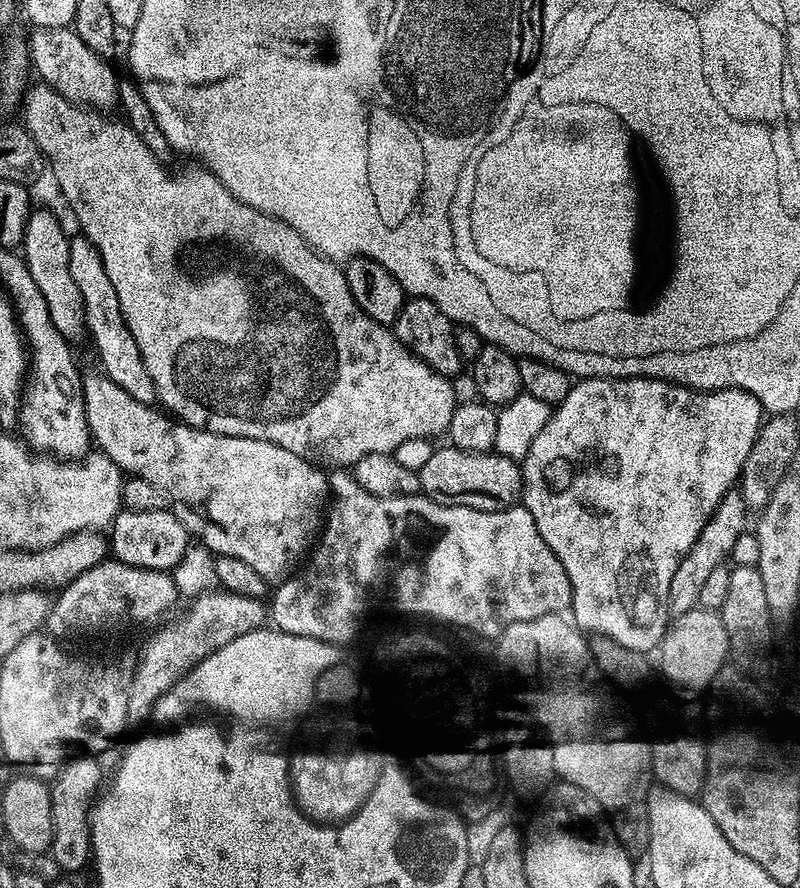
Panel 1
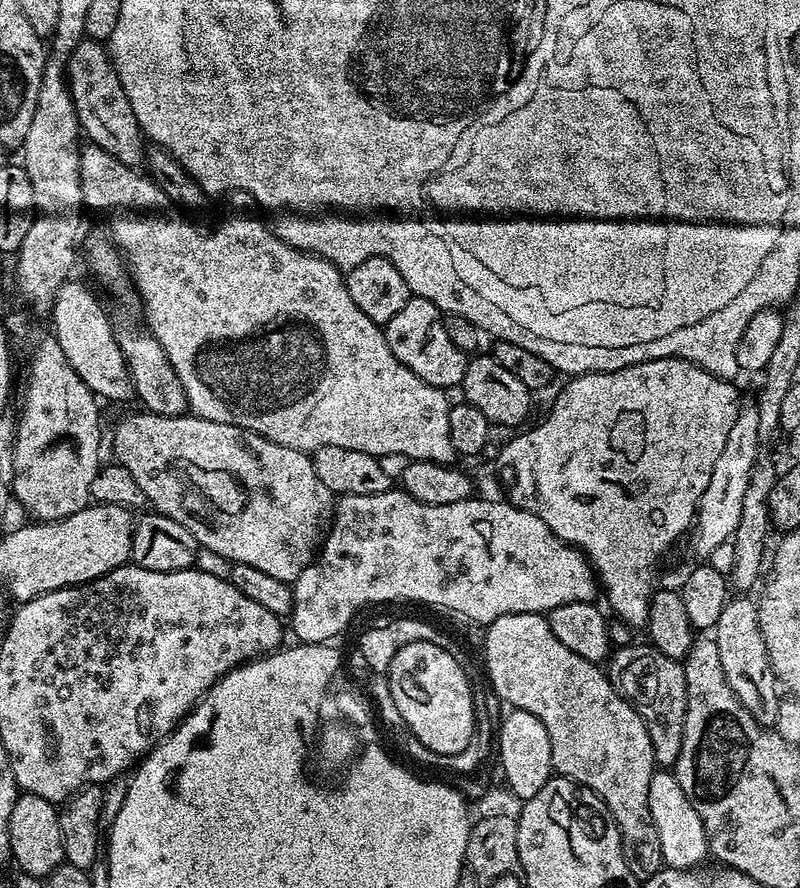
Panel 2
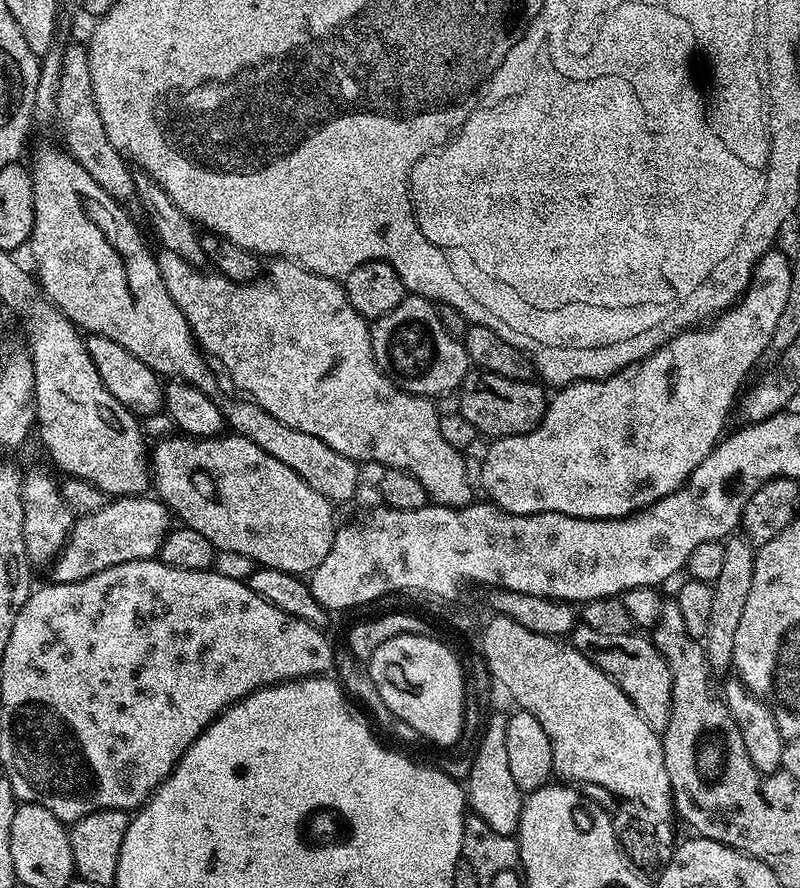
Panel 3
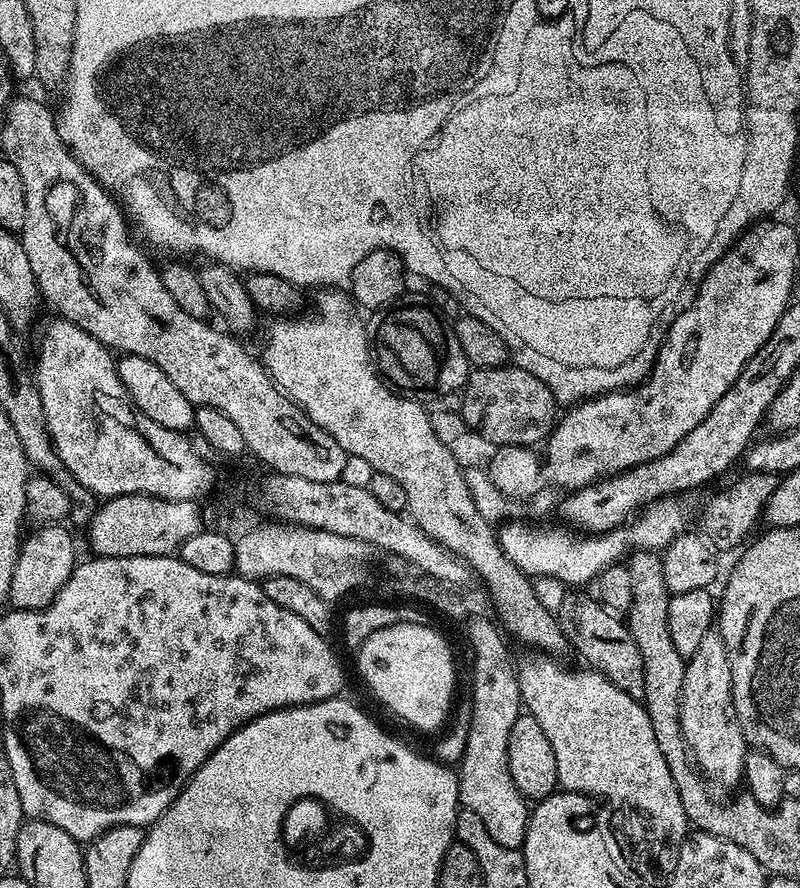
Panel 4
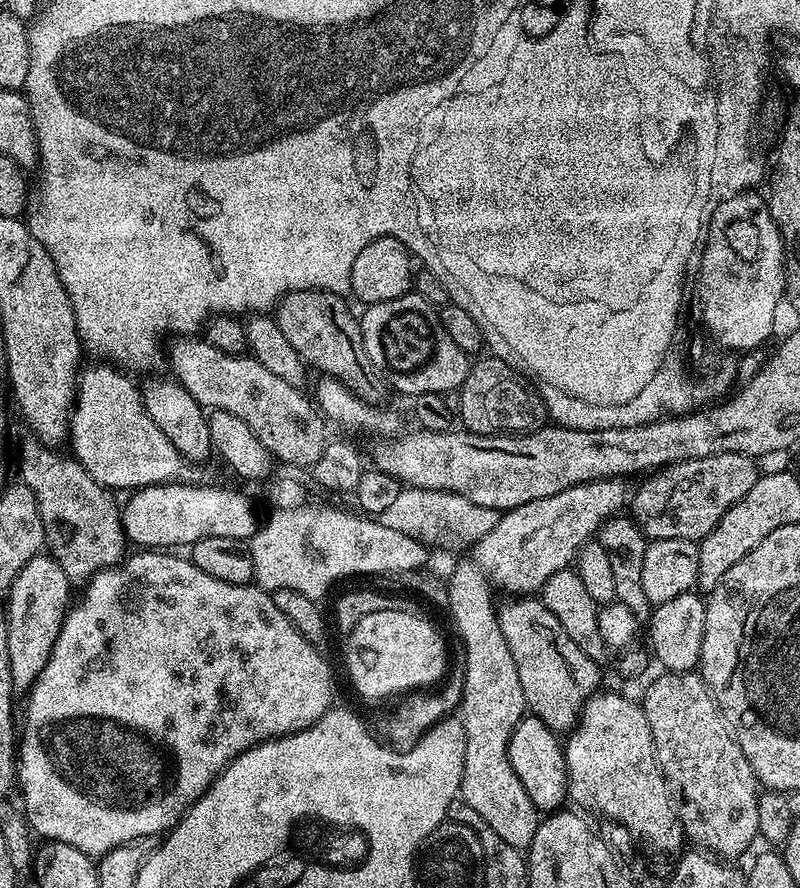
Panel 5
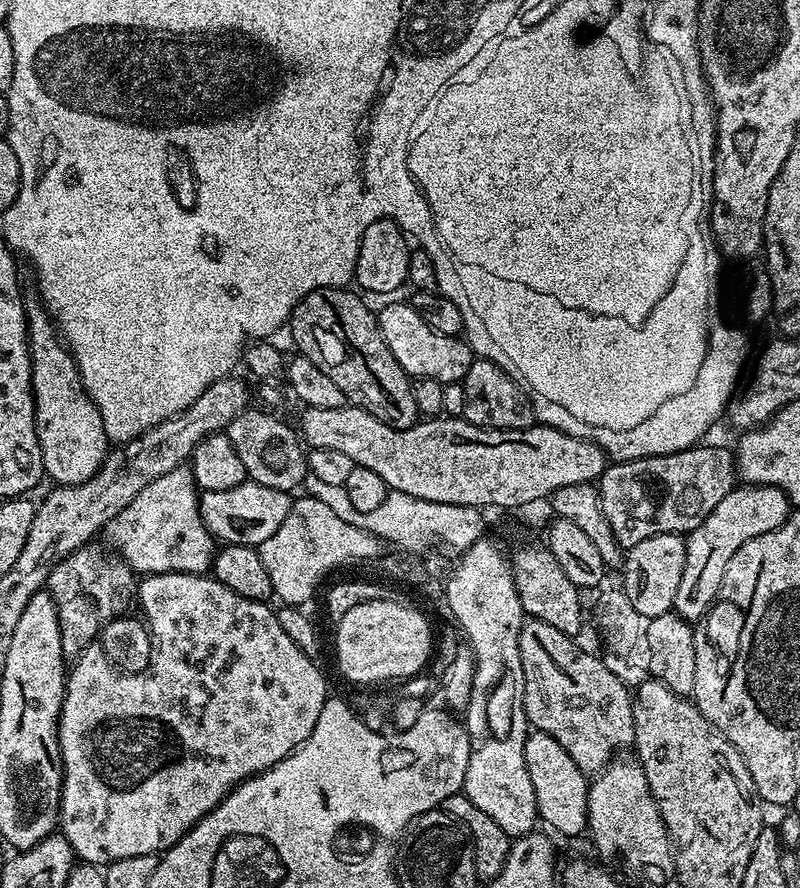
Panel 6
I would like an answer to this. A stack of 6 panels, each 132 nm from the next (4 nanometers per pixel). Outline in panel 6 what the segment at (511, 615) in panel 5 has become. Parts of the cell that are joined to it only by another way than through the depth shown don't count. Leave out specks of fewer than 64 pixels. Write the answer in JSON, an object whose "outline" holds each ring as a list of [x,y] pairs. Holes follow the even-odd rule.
{"outline":[[[529,619],[518,638],[522,658],[524,709],[529,725],[562,742],[562,750],[586,774],[599,774],[627,746],[635,745],[632,692],[607,669],[603,659],[576,645],[573,637],[541,620]]]}

